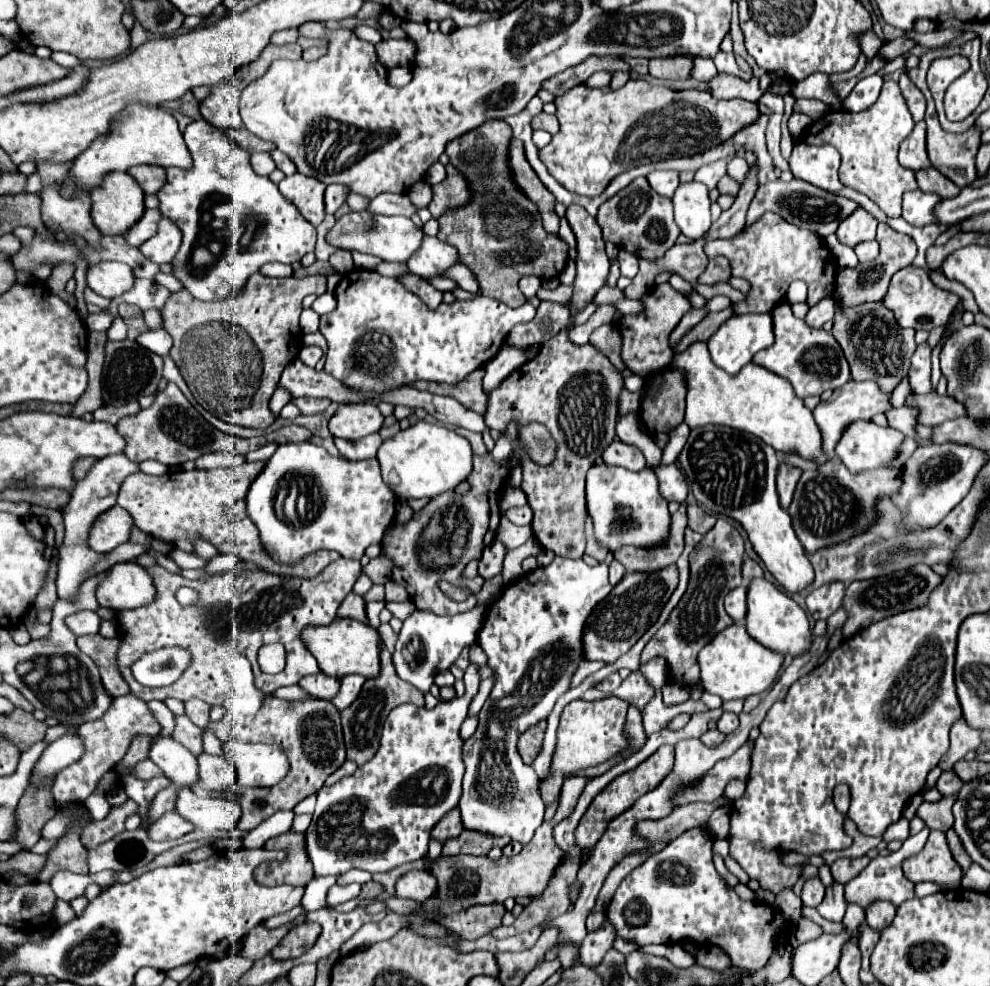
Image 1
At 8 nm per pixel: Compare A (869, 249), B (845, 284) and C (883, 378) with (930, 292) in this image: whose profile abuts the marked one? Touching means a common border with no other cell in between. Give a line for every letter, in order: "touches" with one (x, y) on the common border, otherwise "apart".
A: apart
B: touches (891, 278)
C: touches (894, 317)

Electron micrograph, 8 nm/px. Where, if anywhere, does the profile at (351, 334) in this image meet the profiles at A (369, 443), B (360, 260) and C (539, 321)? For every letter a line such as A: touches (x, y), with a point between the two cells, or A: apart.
A: apart
B: touches (364, 268)
C: touches (520, 323)

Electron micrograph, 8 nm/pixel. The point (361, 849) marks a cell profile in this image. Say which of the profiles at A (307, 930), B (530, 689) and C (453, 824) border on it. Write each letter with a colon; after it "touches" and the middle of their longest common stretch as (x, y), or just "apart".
A: apart
B: touches (463, 774)
C: touches (440, 820)

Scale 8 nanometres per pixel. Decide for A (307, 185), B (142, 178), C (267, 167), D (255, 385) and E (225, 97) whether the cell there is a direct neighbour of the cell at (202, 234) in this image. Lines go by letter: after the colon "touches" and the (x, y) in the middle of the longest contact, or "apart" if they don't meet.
A: touches (295, 207)
B: touches (165, 181)
C: touches (254, 170)
D: touches (199, 298)
E: touches (212, 124)

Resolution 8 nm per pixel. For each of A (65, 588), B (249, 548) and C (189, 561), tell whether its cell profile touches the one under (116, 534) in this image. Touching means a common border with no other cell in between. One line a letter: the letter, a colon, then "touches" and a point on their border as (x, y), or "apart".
A: touches (91, 528)
B: touches (127, 511)
C: apart

